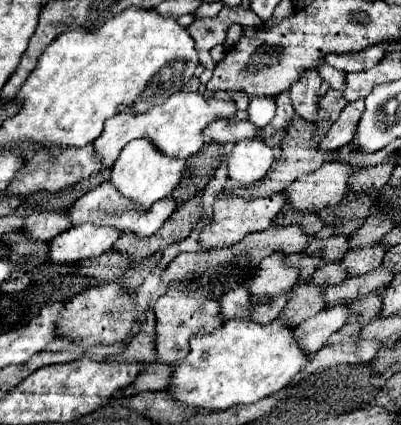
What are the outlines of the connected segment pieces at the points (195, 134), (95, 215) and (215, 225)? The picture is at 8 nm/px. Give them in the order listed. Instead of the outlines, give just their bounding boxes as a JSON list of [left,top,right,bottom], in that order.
[[92,91,236,169],[68,181,176,237],[198,195,286,249]]

